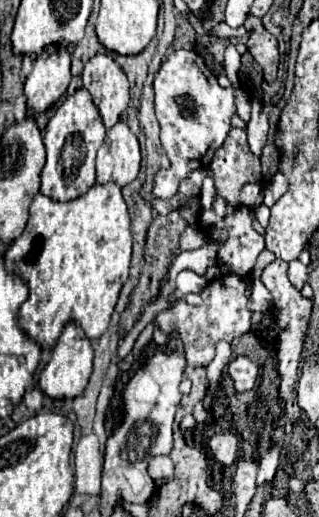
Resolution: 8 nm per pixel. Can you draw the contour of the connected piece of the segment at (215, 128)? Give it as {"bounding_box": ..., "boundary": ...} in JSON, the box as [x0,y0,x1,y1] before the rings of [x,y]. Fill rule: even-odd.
{"bounding_box":[152,50,236,200],"boundary":[[[174,50],[160,66],[160,72],[154,78],[156,90],[156,118],[160,122],[160,140],[170,158],[170,168],[158,170],[154,174],[152,198],[168,200],[178,192],[178,184],[186,180],[194,170],[206,168],[214,156],[214,152],[224,144],[230,132],[230,118],[236,114],[234,104],[234,86],[222,88],[216,76],[208,70],[204,58],[196,50]],[[190,94],[196,104],[196,118],[182,118],[178,114],[178,104],[174,102],[176,96]]]}

